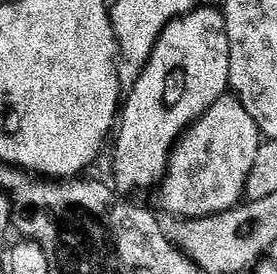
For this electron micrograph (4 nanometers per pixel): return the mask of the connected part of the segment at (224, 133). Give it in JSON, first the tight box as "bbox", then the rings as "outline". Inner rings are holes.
{"bbox":[157,93,261,221],"outline":[[[228,93],[222,95],[208,111],[203,114],[192,127],[187,128],[176,143],[175,148],[171,151],[171,159],[167,162],[167,171],[163,175],[162,182],[157,188],[159,194],[159,203],[171,215],[176,215],[176,220],[186,221],[188,219],[204,219],[210,215],[220,215],[223,211],[231,211],[238,207],[241,200],[244,198],[247,189],[247,178],[249,177],[249,169],[253,169],[253,160],[257,157],[257,149],[261,142],[261,136],[257,125],[253,121],[253,117],[249,117],[249,113],[245,113],[245,105],[241,105],[241,101],[236,99],[234,94]]]}

